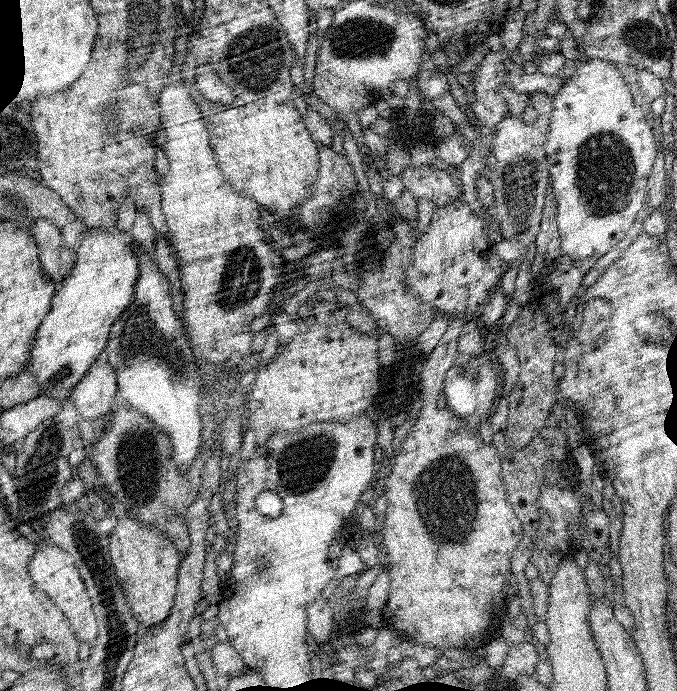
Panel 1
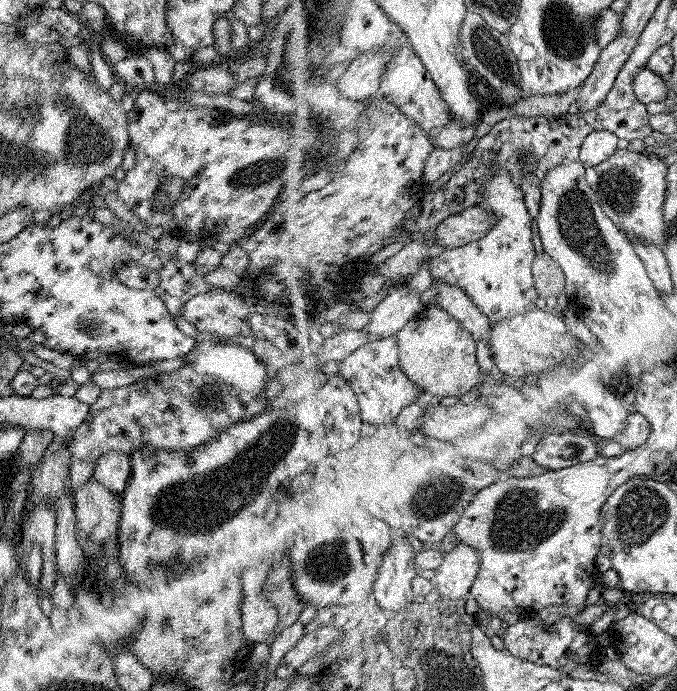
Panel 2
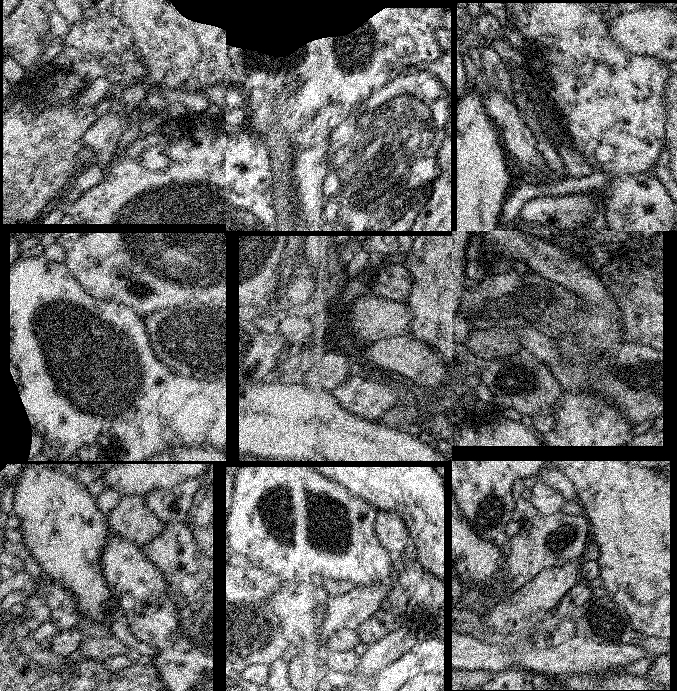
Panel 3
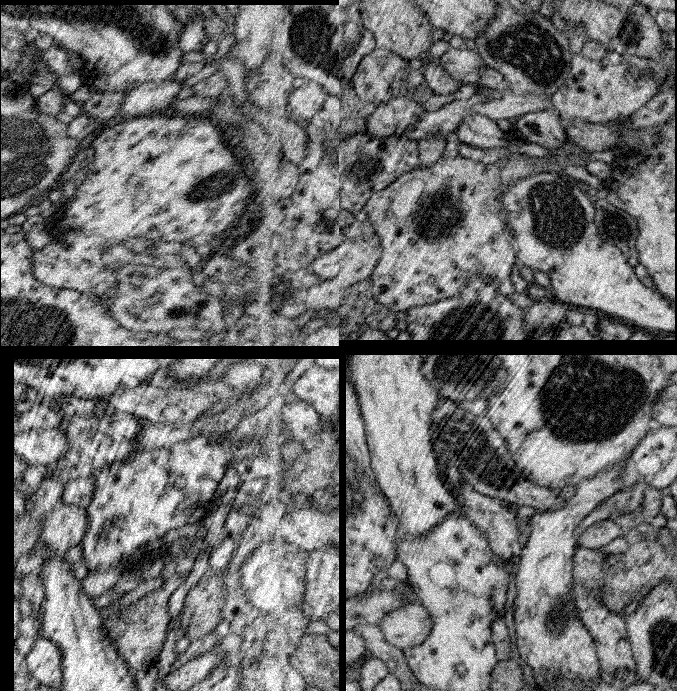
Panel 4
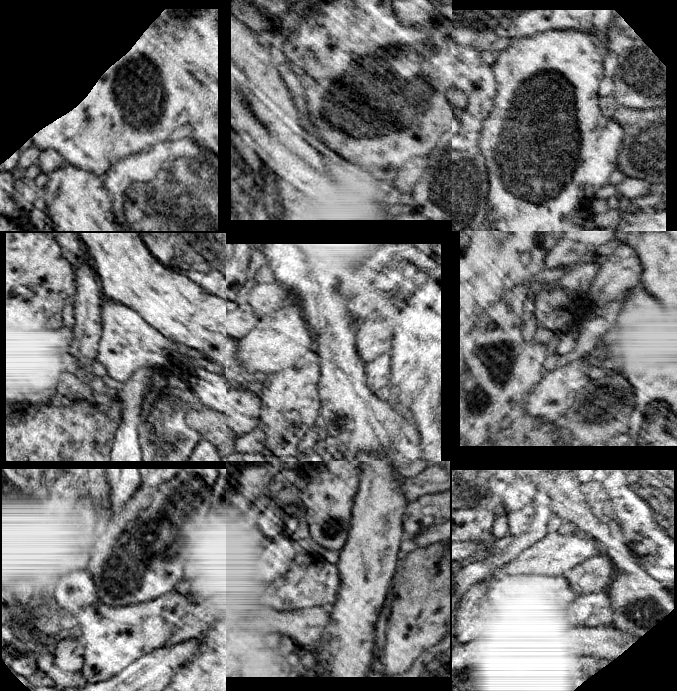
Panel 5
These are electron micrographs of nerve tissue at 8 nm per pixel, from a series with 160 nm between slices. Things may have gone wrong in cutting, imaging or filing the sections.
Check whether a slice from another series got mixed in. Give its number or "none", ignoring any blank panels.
1

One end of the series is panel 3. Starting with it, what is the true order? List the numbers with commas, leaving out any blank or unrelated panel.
3, 5, 4, 2

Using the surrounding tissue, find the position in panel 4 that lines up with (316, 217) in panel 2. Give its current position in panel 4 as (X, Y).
(290, 224)

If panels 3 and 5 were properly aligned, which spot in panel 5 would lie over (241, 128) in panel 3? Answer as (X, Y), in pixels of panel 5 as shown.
(279, 14)

